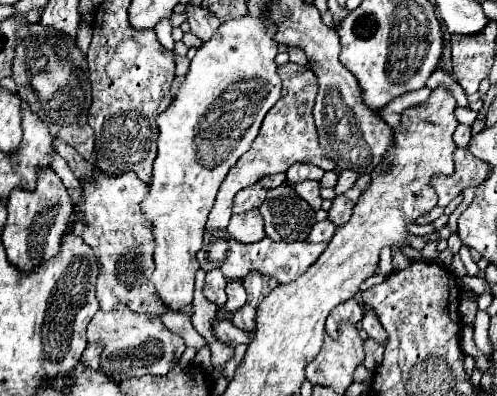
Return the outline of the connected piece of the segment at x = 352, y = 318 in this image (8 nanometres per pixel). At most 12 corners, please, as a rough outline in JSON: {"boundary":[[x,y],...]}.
{"boundary":[[351,299],[327,317],[327,333],[337,339],[341,323],[359,323],[363,307]]}

